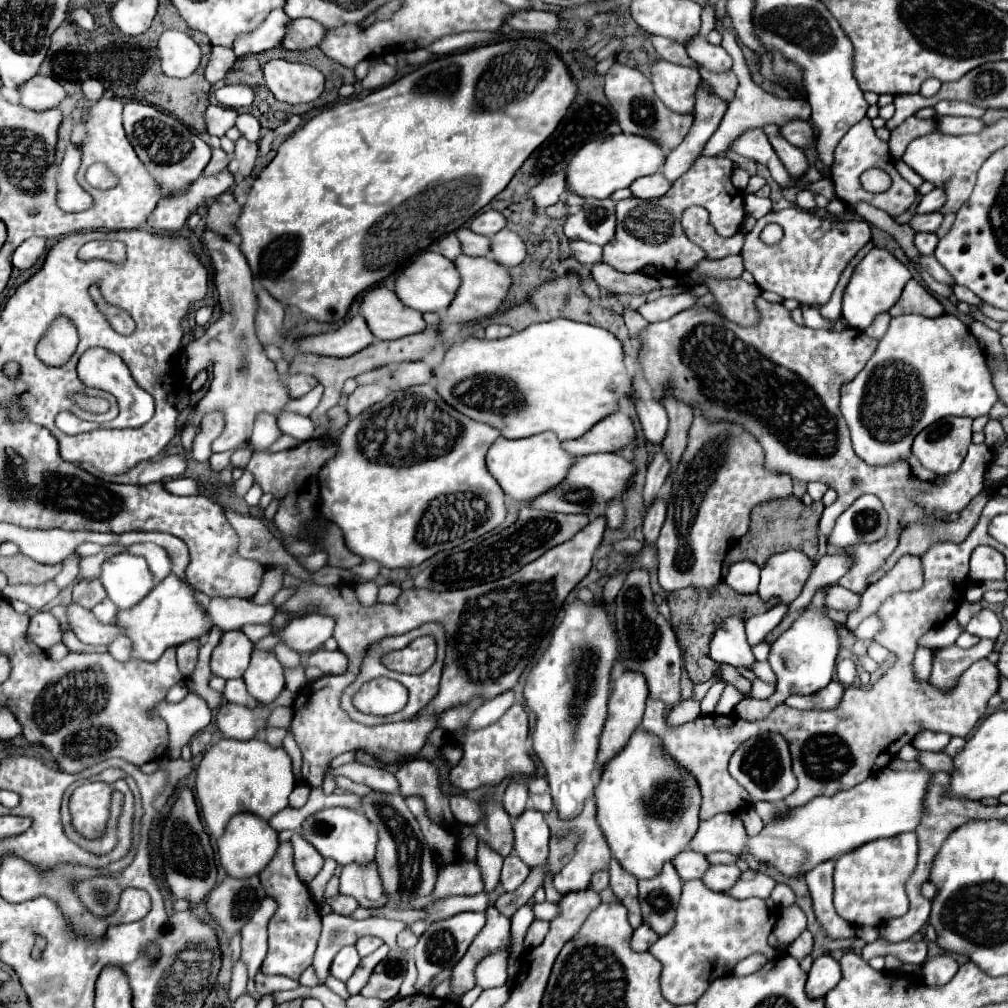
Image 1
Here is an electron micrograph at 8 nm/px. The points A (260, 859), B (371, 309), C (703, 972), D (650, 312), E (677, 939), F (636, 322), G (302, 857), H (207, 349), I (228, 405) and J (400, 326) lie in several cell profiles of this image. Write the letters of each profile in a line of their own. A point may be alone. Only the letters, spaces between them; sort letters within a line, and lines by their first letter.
A
B J
C E
D
F
G
H I

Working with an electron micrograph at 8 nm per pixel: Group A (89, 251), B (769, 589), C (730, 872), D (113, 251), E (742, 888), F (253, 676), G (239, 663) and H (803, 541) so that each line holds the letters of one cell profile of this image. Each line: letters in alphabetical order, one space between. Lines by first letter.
A D
B
C
E
F
G
H

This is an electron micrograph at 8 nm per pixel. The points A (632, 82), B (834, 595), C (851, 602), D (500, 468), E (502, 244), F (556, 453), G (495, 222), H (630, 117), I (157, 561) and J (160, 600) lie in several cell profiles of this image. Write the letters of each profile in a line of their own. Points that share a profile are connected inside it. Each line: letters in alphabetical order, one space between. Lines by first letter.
A H
B C
D F
E
G
I
J

